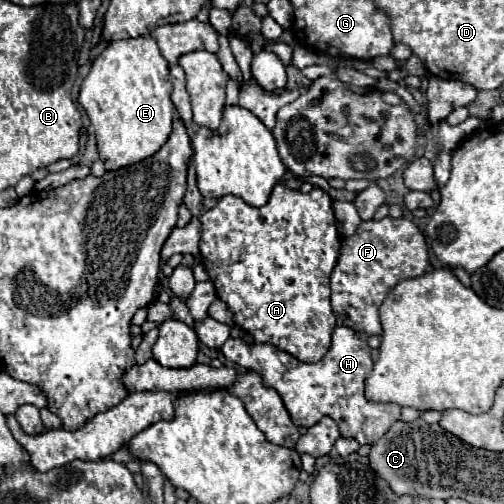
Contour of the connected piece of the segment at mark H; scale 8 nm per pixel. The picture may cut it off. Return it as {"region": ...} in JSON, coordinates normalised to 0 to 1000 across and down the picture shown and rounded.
{"region":[[[671,647],[663,655],[651,702],[627,722],[603,722],[540,683],[488,683],[480,671],[452,671],[437,694],[476,730],[512,738],[524,762],[556,782],[587,845],[615,849],[631,841],[639,825],[655,825],[671,841],[679,865],[694,865],[710,881],[746,881],[774,845],[794,833],[790,802],[738,798],[722,786],[722,754],[738,738],[734,687],[690,647]]]}

